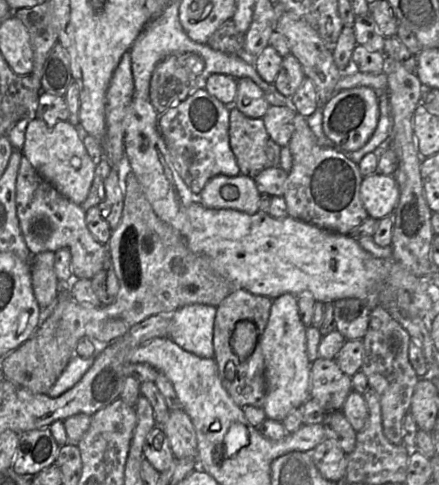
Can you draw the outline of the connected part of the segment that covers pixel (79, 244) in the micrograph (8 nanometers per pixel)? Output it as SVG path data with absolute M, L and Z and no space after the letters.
M23 156L16 180L16 208L25 244L32 256L45 251L57 252L69 248L74 279L91 280L105 267L107 246L99 243L86 224L86 212L80 206L59 193Z

